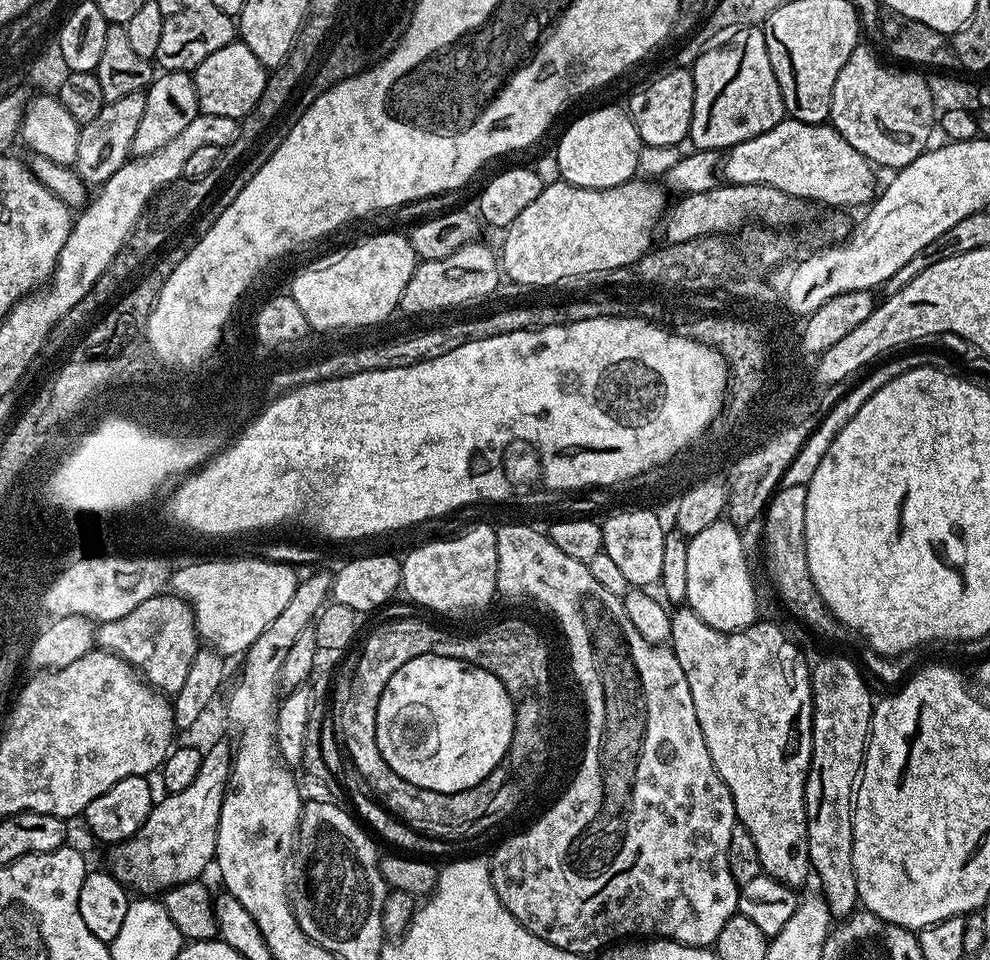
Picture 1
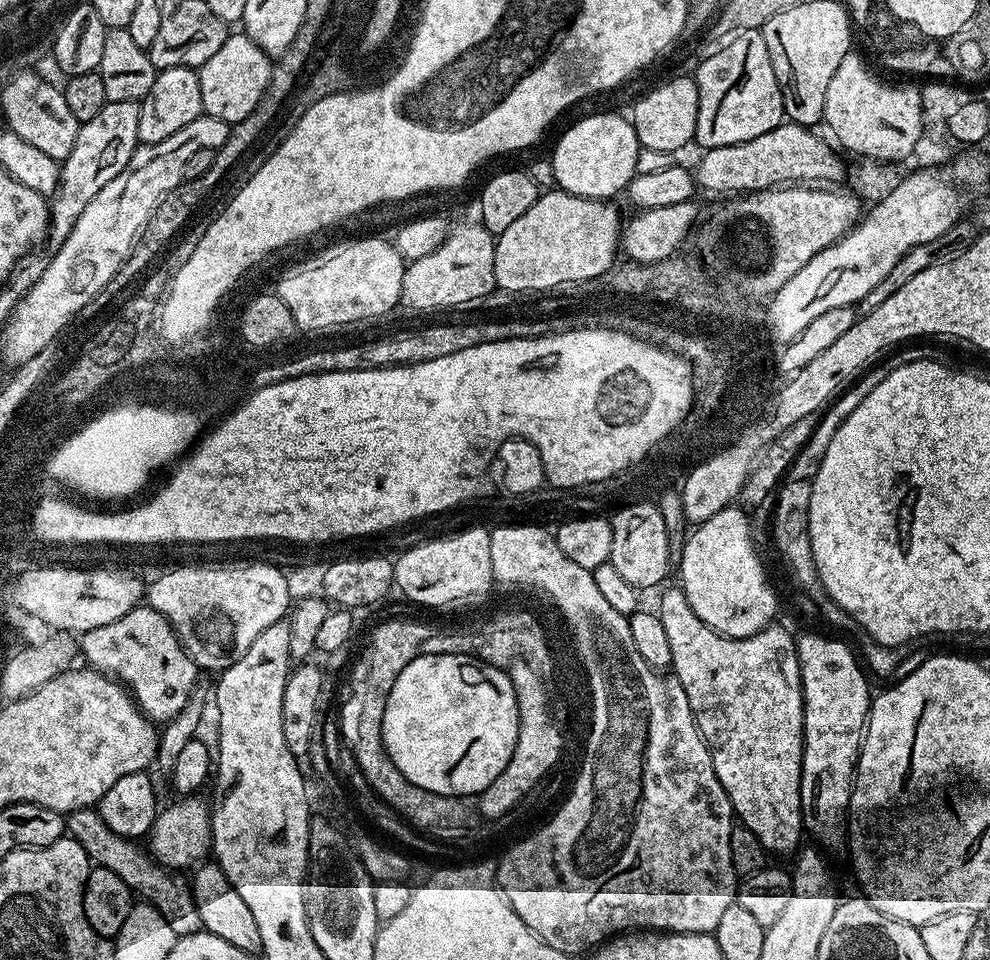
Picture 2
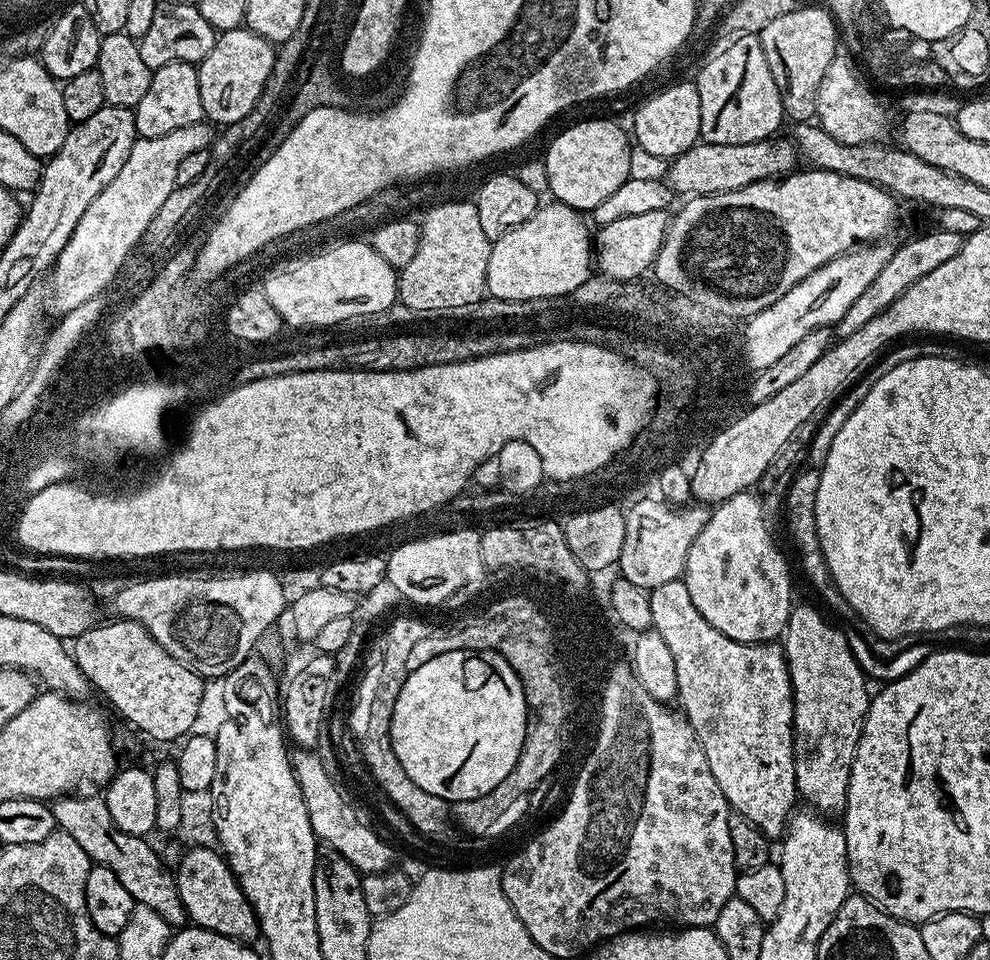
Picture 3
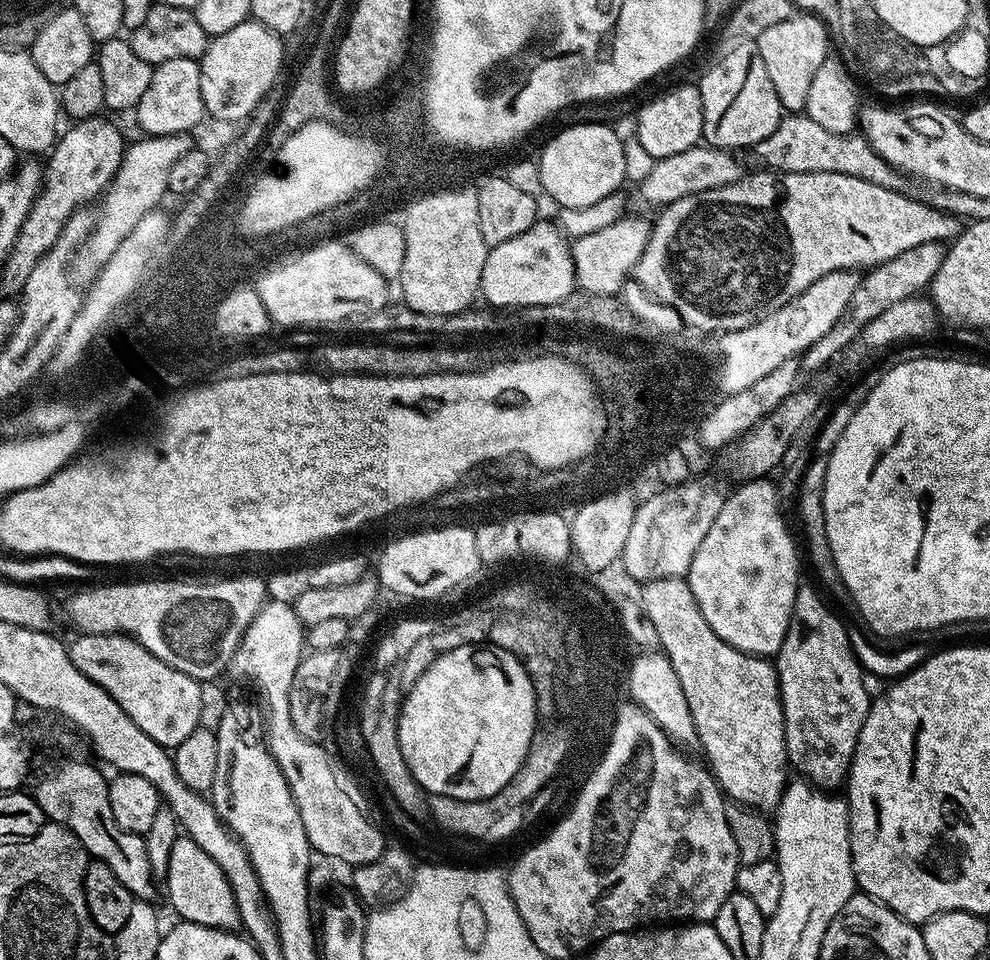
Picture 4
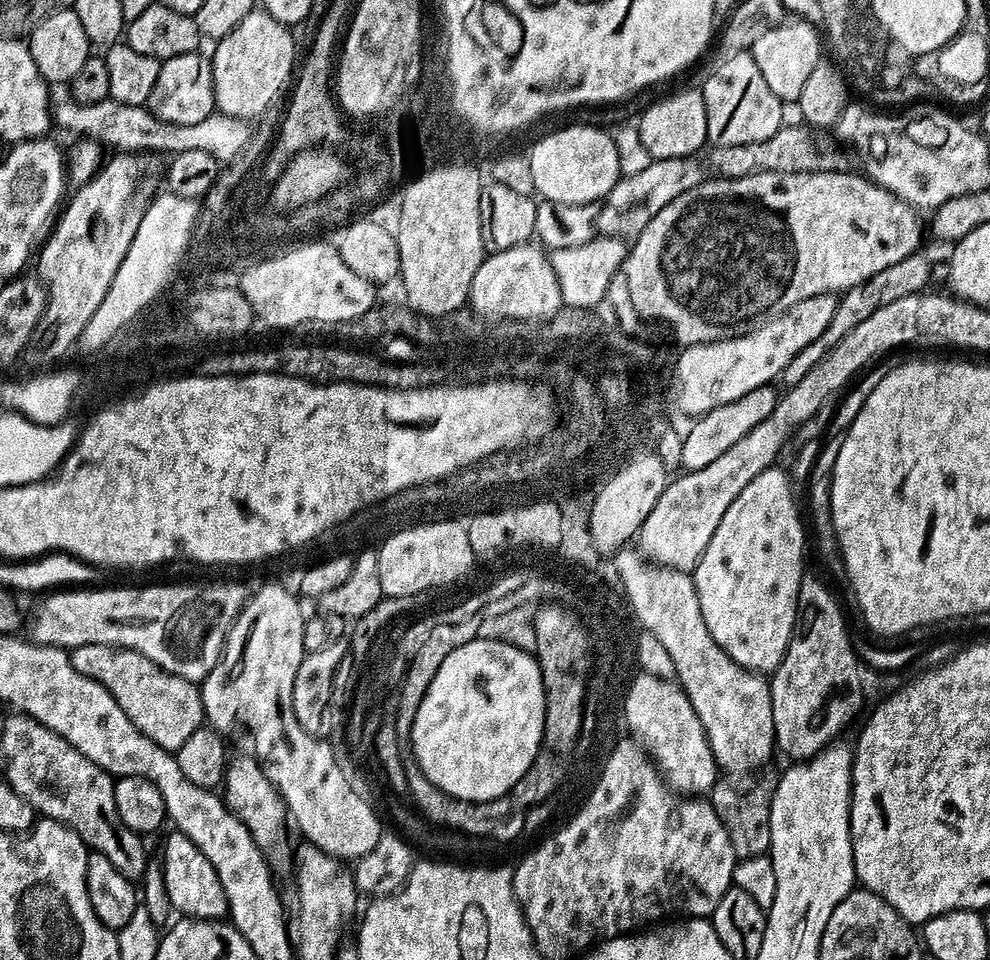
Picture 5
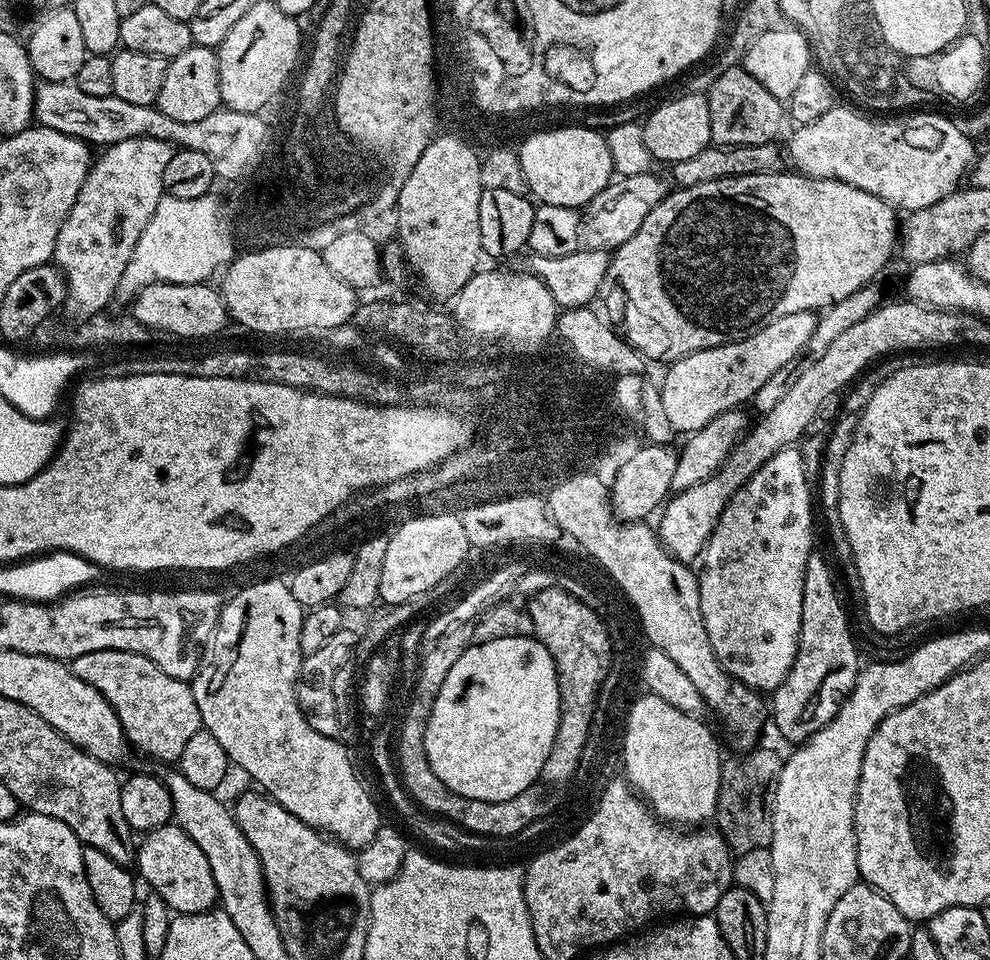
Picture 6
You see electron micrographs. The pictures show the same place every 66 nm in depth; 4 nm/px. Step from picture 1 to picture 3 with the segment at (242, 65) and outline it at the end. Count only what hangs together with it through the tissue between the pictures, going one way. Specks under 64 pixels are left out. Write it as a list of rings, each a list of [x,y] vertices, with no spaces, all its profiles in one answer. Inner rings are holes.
[[[247,26],[219,33],[214,42],[214,50],[206,54],[206,58],[200,61],[196,69],[198,94],[202,94],[205,117],[216,126],[227,126],[246,118],[246,114],[254,110],[270,78],[275,57],[276,48],[251,32]]]

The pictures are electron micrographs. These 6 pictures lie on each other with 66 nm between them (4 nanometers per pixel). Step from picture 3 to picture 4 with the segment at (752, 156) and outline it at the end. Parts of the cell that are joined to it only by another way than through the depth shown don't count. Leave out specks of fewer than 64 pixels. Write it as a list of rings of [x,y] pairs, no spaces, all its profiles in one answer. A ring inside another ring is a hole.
[[[697,146],[690,150],[682,150],[682,154],[670,154],[659,157],[653,170],[638,184],[640,196],[648,204],[667,206],[678,202],[678,198],[686,198],[690,194],[698,194],[702,190],[714,190],[718,186],[726,186],[730,182],[738,182],[745,175],[746,168],[740,165],[739,155],[727,148]]]

